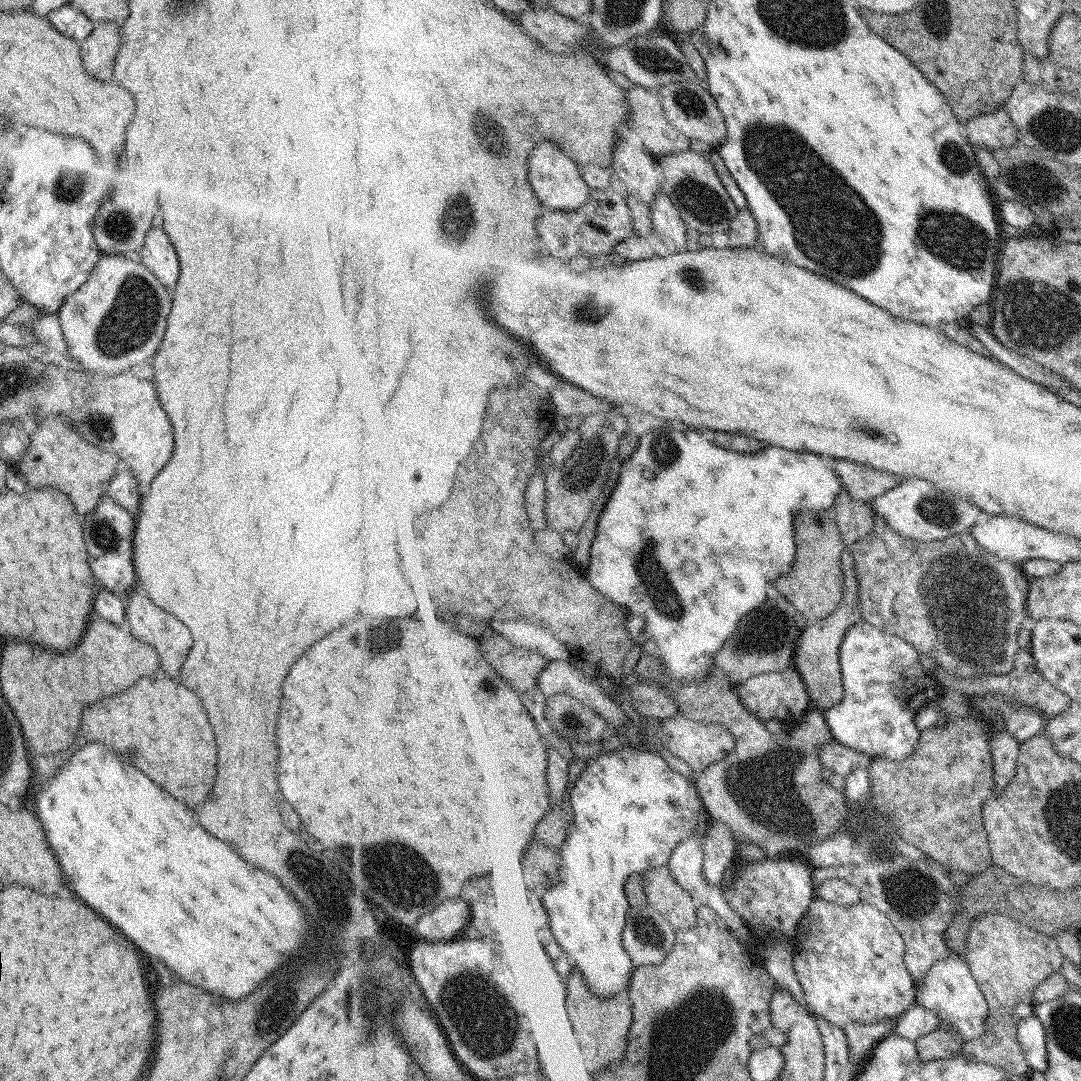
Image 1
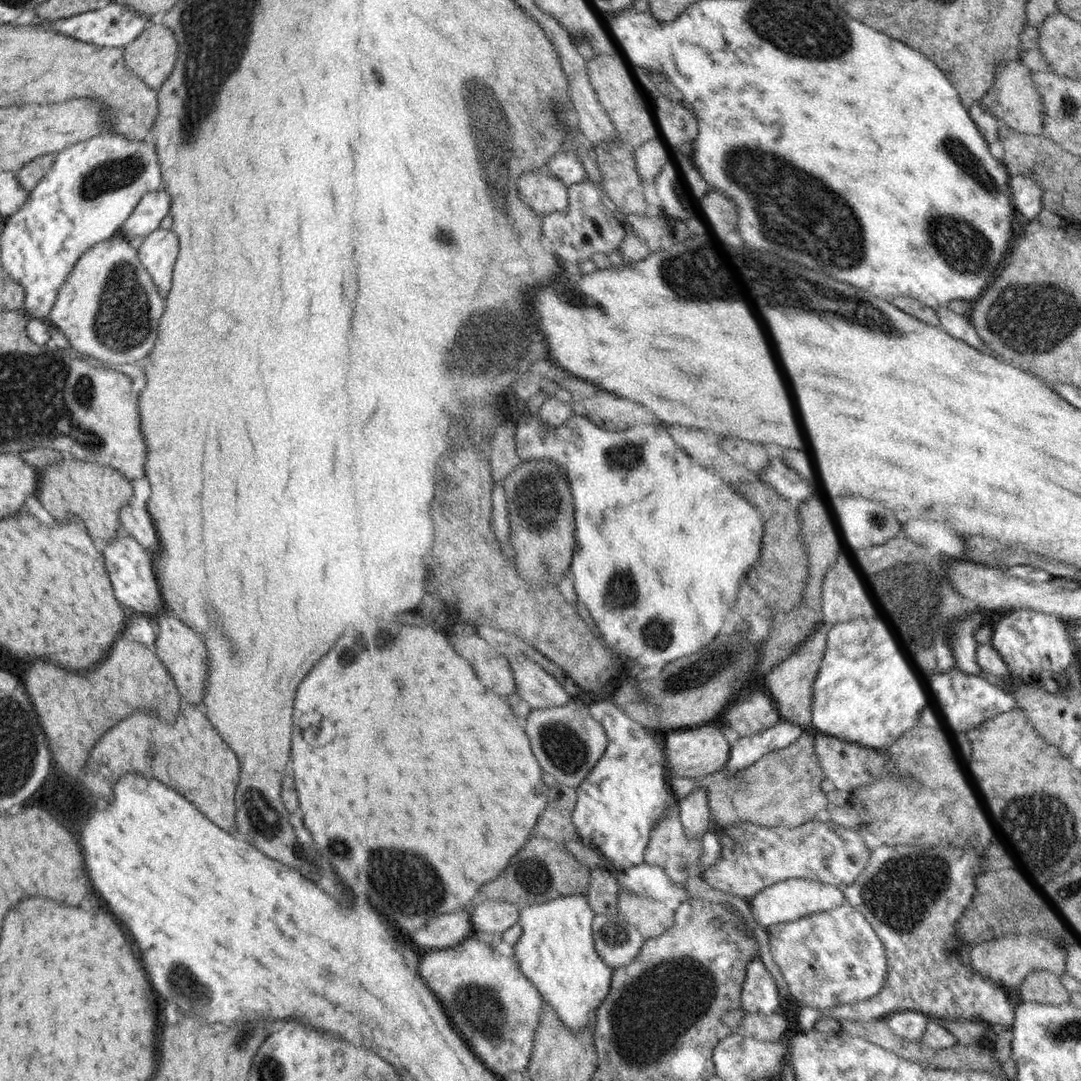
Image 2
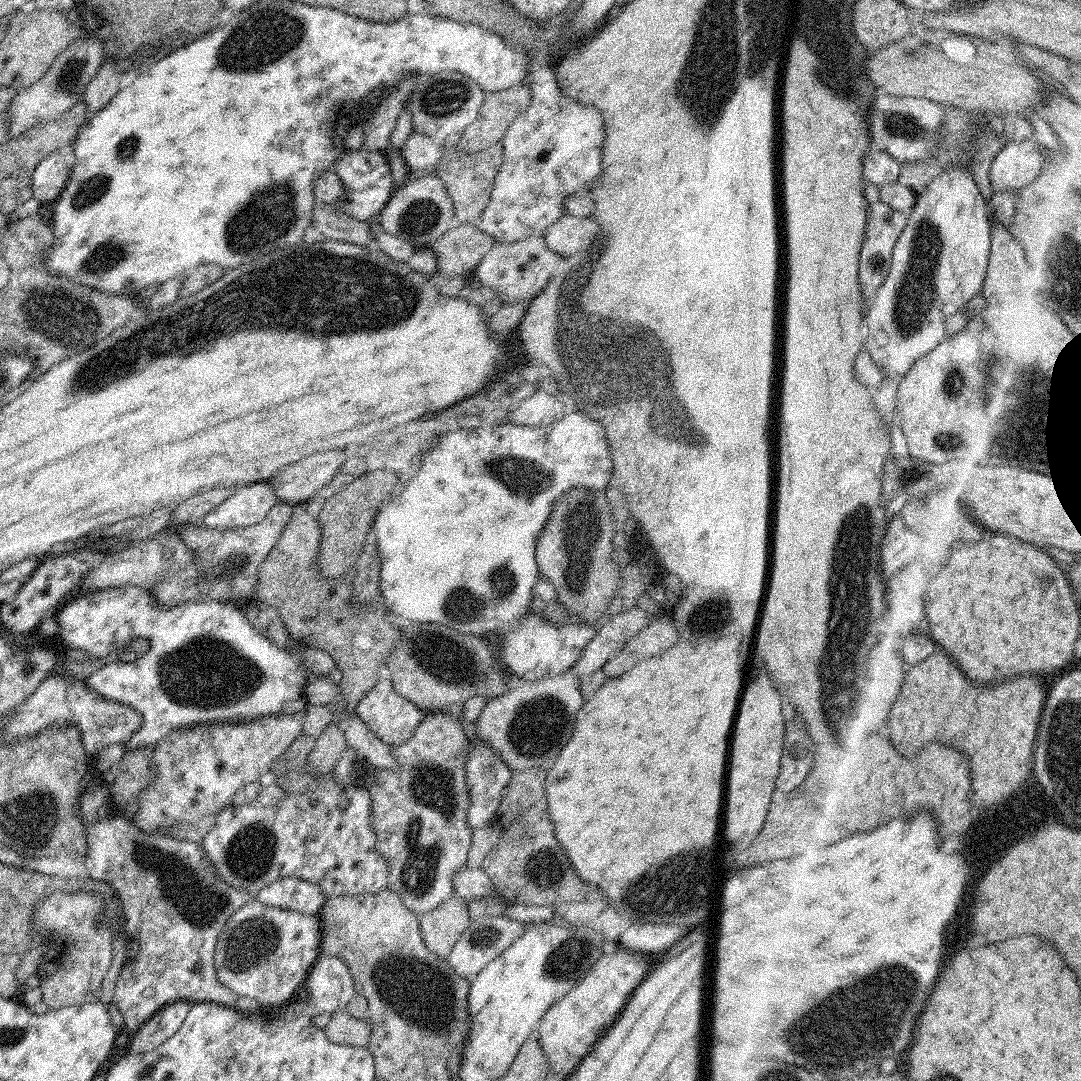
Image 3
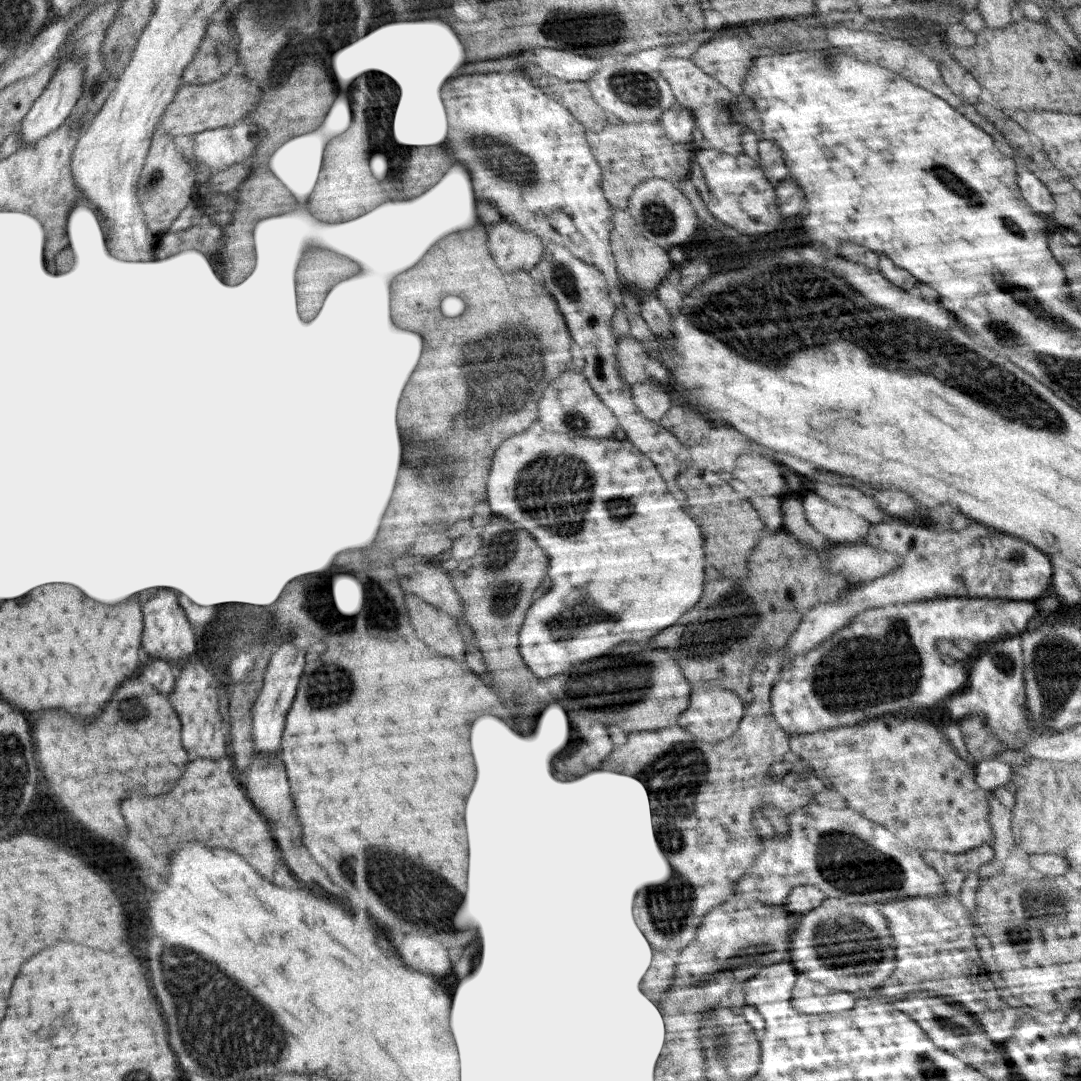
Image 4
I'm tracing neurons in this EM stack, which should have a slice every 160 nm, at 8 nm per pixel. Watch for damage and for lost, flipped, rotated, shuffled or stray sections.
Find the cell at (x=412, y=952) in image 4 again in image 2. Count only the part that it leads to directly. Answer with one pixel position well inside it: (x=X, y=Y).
(x=449, y=930)

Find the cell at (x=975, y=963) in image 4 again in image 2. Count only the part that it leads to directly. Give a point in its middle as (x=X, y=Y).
(x=912, y=896)

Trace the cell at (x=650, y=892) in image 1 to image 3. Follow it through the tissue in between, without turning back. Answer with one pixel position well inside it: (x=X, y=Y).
(x=438, y=930)

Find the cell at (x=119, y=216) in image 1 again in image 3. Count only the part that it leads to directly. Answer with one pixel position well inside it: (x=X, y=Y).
(x=881, y=170)

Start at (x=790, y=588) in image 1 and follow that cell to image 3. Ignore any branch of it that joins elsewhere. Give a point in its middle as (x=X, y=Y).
(x=343, y=524)

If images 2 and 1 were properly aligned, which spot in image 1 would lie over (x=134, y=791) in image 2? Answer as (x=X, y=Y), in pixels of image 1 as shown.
(x=123, y=799)

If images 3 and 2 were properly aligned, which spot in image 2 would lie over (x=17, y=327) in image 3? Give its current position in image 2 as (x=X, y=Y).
(x=1075, y=332)

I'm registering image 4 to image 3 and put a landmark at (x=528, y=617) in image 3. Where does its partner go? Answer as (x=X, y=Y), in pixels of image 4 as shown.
(x=567, y=615)

